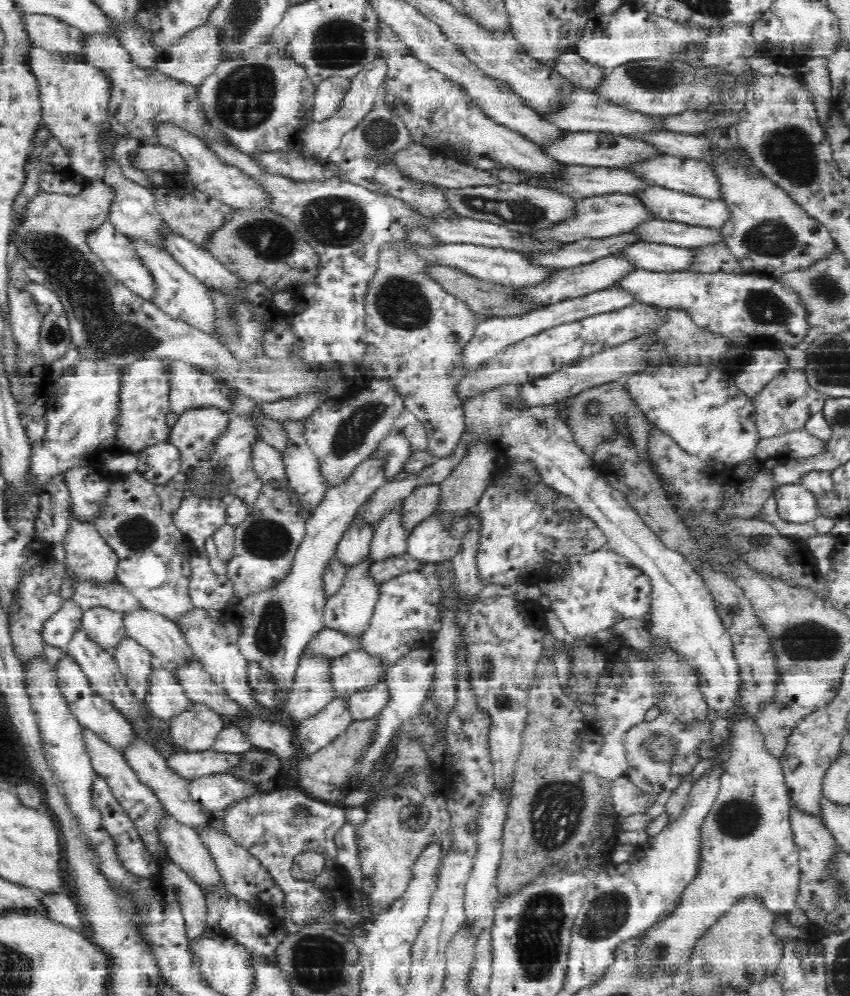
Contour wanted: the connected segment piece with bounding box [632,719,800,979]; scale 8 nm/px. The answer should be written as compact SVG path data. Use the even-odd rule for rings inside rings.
M750 719L734 722L731 728L735 734L732 756L724 764L726 770L720 777L716 800L713 801L701 828L698 874L683 890L676 909L643 932L637 940L636 952L632 954L632 963L636 963L636 971L640 971L644 979L654 979L658 972L662 975L672 975L680 966L686 965L695 942L746 894L761 896L766 907L776 913L786 914L796 908L794 900L799 884L799 854L791 827L793 803L785 783L784 771L779 760L764 749L760 731Z

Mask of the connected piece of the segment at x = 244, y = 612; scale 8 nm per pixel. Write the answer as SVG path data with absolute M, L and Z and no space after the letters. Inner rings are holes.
M366 459L358 464L342 482L328 489L320 508L306 518L304 540L295 554L291 574L283 584L271 591L235 600L236 606L232 610L238 610L240 614L236 616L240 622L238 645L245 660L258 664L269 676L274 689L273 714L284 716L285 704L290 700L303 651L310 640L325 628L322 612L327 599L322 595L322 568L334 554L334 550L337 550L352 516L356 514L356 508L386 480L388 479L382 475L382 469L374 459Z

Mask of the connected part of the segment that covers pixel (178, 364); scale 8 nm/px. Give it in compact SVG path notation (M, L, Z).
M158 356L164 363L164 375L169 380L169 410L180 414L186 408L213 404L228 411L228 399L220 391L220 381L197 365L170 356Z

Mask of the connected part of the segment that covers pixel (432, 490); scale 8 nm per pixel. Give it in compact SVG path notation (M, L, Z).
M426 485L417 488L406 498L400 508L400 523L404 527L406 538L427 518L434 516L439 494L439 485Z

